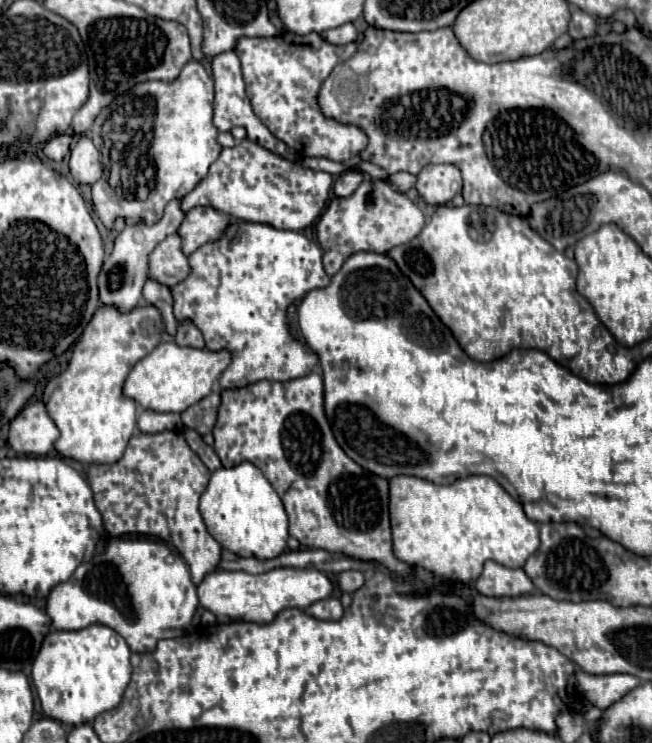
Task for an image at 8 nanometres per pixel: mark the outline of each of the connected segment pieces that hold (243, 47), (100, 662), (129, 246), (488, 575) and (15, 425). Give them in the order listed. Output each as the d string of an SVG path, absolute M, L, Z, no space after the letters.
M285 31L277 37L257 37L239 39L235 51L241 59L245 91L251 101L253 113L261 123L281 139L289 149L299 155L309 157L327 157L331 161L349 161L367 145L365 133L351 125L341 125L333 119L327 119L317 109L317 93L331 69L349 59L355 53L357 45L331 45L321 39L317 33L297 35Z
M93 623L79 631L51 631L33 663L31 679L43 713L65 725L91 723L99 713L115 709L131 681L131 649L113 629Z
M173 199L167 207L163 217L153 225L129 225L125 227L117 239L113 253L105 259L101 273L99 273L99 301L107 307L115 307L119 313L129 313L137 307L141 301L141 289L147 281L147 255L153 251L153 247L163 241L165 237L173 235L177 227L181 225L181 219L185 217L181 209L181 201Z
M487 561L475 589L487 597L517 597L535 591L533 581L523 569L507 569L495 561Z
M41 401L29 403L9 427L9 447L17 453L27 455L47 455L57 441L59 431L53 419L47 415Z

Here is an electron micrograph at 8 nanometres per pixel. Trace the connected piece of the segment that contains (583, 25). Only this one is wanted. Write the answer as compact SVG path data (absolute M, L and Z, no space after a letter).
M573 11L573 17L571 17L571 23L569 23L569 37L573 41L577 39L585 39L585 37L593 37L597 35L597 23L591 15L583 13L583 11Z

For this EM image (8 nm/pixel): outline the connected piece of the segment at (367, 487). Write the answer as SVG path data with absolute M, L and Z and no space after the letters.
M317 371L291 381L257 381L241 389L221 391L221 409L213 427L215 451L223 467L235 467L243 461L253 463L263 471L267 481L281 497L287 517L289 535L307 549L323 549L343 553L357 561L375 561L399 579L413 579L413 567L395 559L391 549L389 525L389 483L383 477L371 475L349 459L337 445L323 411L323 379Z

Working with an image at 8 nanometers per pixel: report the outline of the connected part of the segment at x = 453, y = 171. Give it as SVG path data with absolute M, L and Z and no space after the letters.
M427 165L417 175L415 183L419 195L429 205L445 205L463 189L463 177L457 165Z

